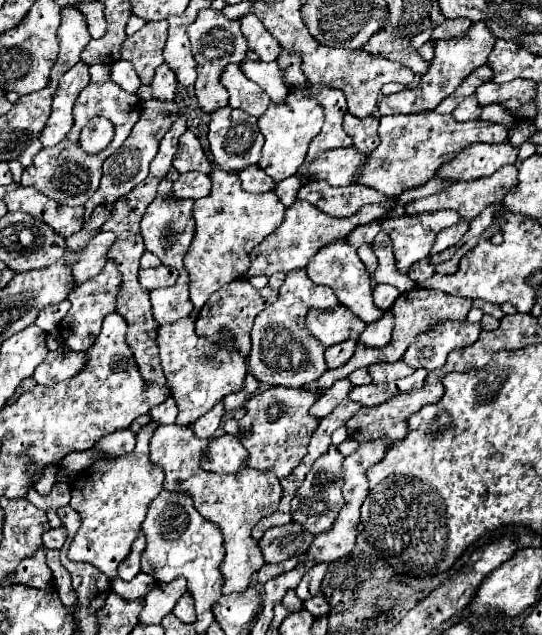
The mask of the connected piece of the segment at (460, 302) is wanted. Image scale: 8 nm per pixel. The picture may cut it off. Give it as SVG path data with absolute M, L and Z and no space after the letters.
M416 287L416 289L408 291L408 293L402 293L396 299L396 303L392 305L396 327L394 327L394 335L392 335L390 345L386 345L382 349L370 349L368 345L358 343L354 357L346 365L338 367L338 369L328 369L320 377L320 381L316 381L314 389L322 395L322 393L326 393L326 389L330 389L334 385L334 381L338 381L342 377L348 377L354 369L368 367L372 363L394 363L394 361L402 359L404 351L410 347L410 343L416 339L416 335L420 331L426 331L430 325L436 325L436 323L446 321L446 319L450 319L450 321L466 321L468 311L470 311L470 299L466 299L466 297L454 297L454 295L446 295L446 293L438 293L438 291L426 291L426 289L420 289L420 287Z

